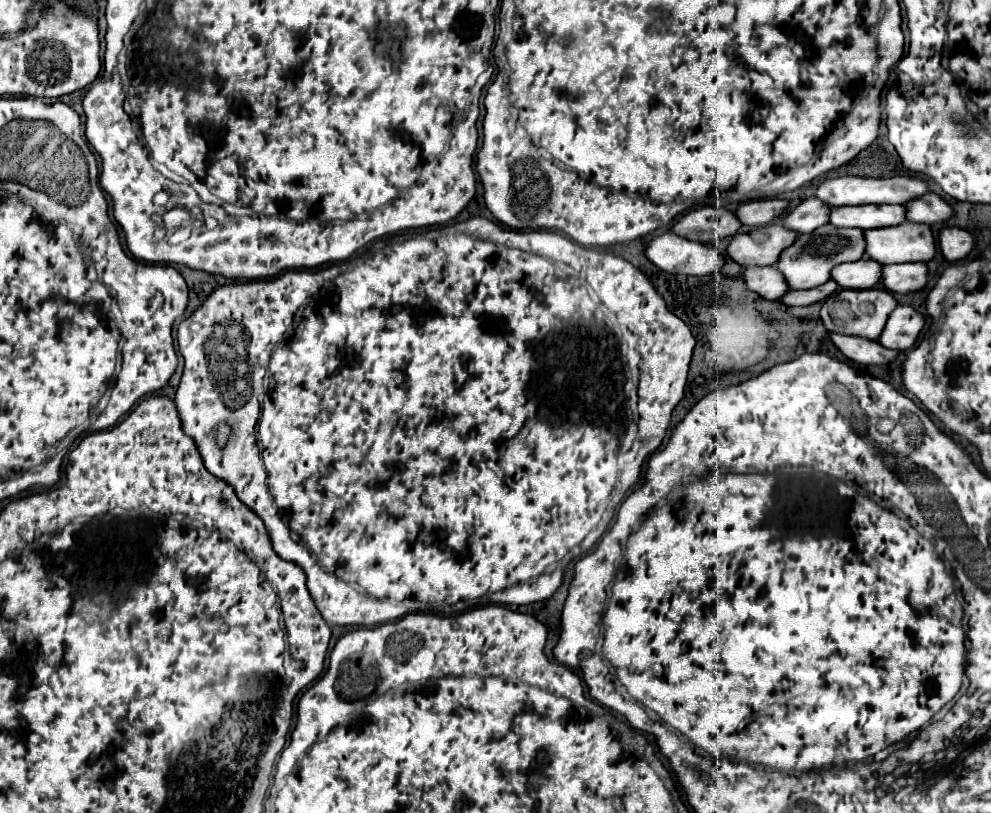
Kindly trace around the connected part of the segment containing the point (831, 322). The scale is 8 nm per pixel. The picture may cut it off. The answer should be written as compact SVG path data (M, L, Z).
M842 288L824 300L822 310L820 310L820 318L822 318L822 324L826 326L828 332L840 332L840 334L852 334L852 336L878 340L878 336L886 324L888 314L896 306L898 306L896 298L884 288L866 288L866 290Z

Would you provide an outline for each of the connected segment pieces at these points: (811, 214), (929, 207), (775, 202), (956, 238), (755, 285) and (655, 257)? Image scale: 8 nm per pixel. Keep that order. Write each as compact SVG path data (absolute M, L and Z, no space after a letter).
M806 198L798 206L794 206L782 220L782 226L794 230L798 234L806 234L816 230L818 226L828 224L828 210L830 206L822 204L818 198Z
M934 192L912 198L904 204L906 220L916 224L938 224L946 222L952 216L952 208Z
M768 198L768 200L750 200L738 206L738 210L734 212L736 218L744 224L744 226L766 226L770 224L776 216L780 216L788 206L788 200L780 200L780 198Z
M956 226L942 228L938 234L938 242L940 242L940 250L948 262L958 262L958 260L966 258L974 246L972 236L966 230L956 228Z
M774 266L744 268L742 280L748 290L756 292L766 300L780 300L788 292L788 284L784 276Z
M664 232L646 242L646 258L668 274L706 276L724 264L724 256L706 244Z

